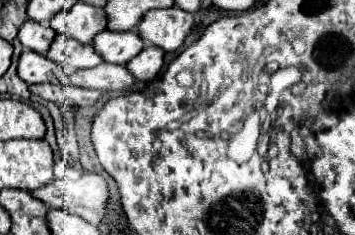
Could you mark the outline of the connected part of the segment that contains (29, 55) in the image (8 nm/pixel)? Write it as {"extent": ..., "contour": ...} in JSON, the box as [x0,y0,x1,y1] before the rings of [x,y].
{"extent":[19,50,59,84],"contour":[[[25,50],[19,58],[19,76],[27,84],[41,84],[41,82],[59,82],[55,76],[57,64],[53,60],[47,60],[45,56],[39,56],[37,52]]]}

